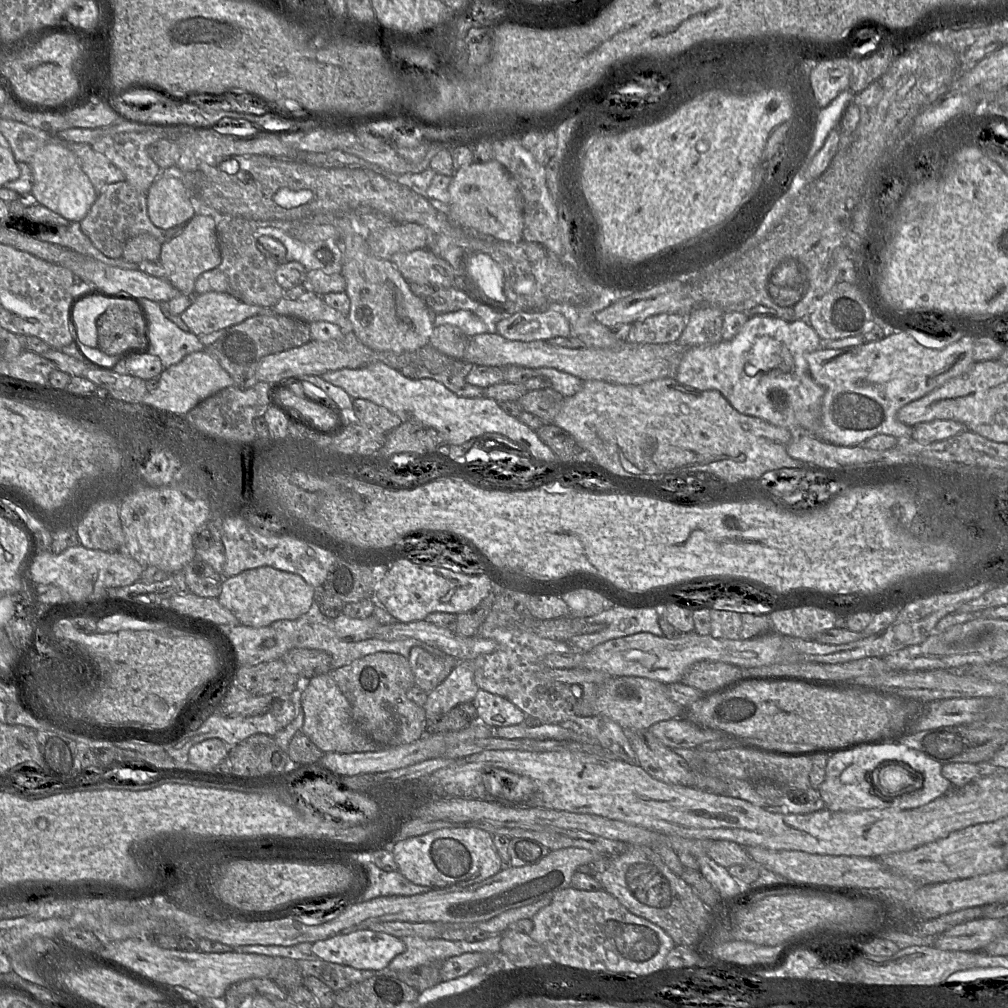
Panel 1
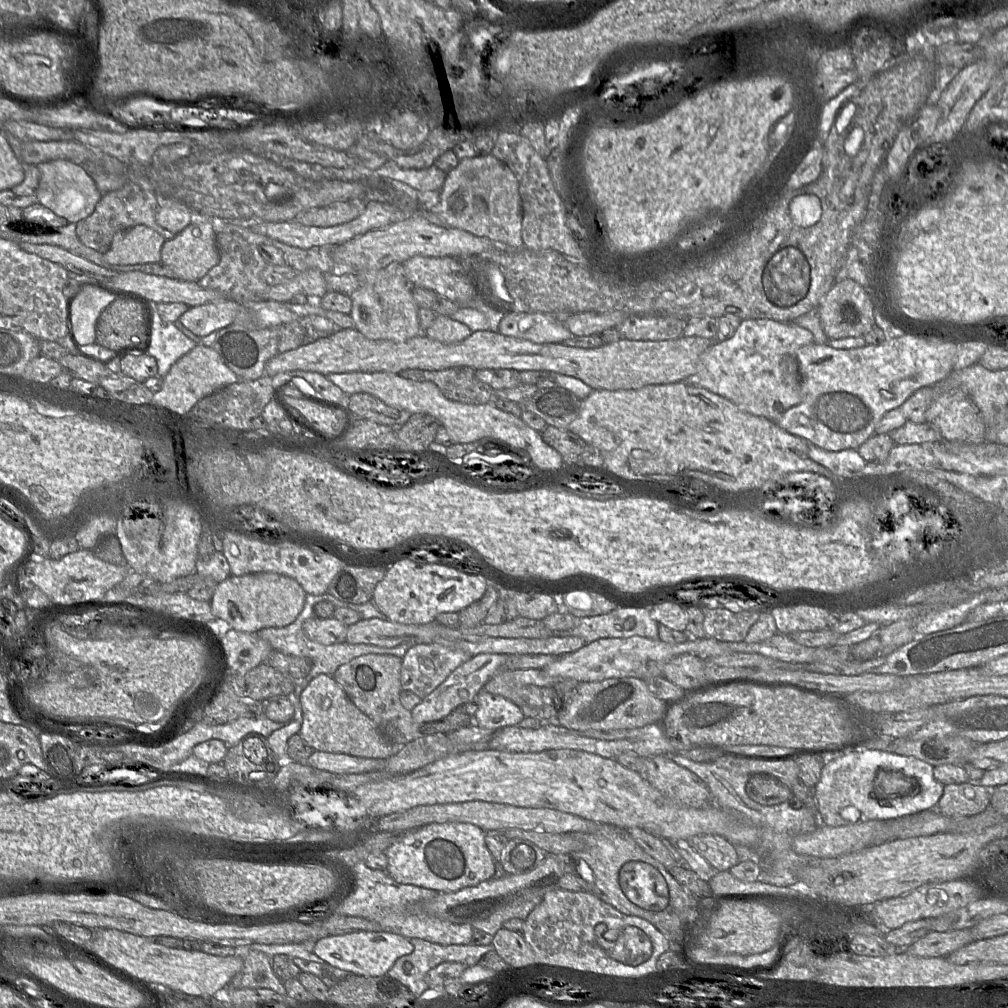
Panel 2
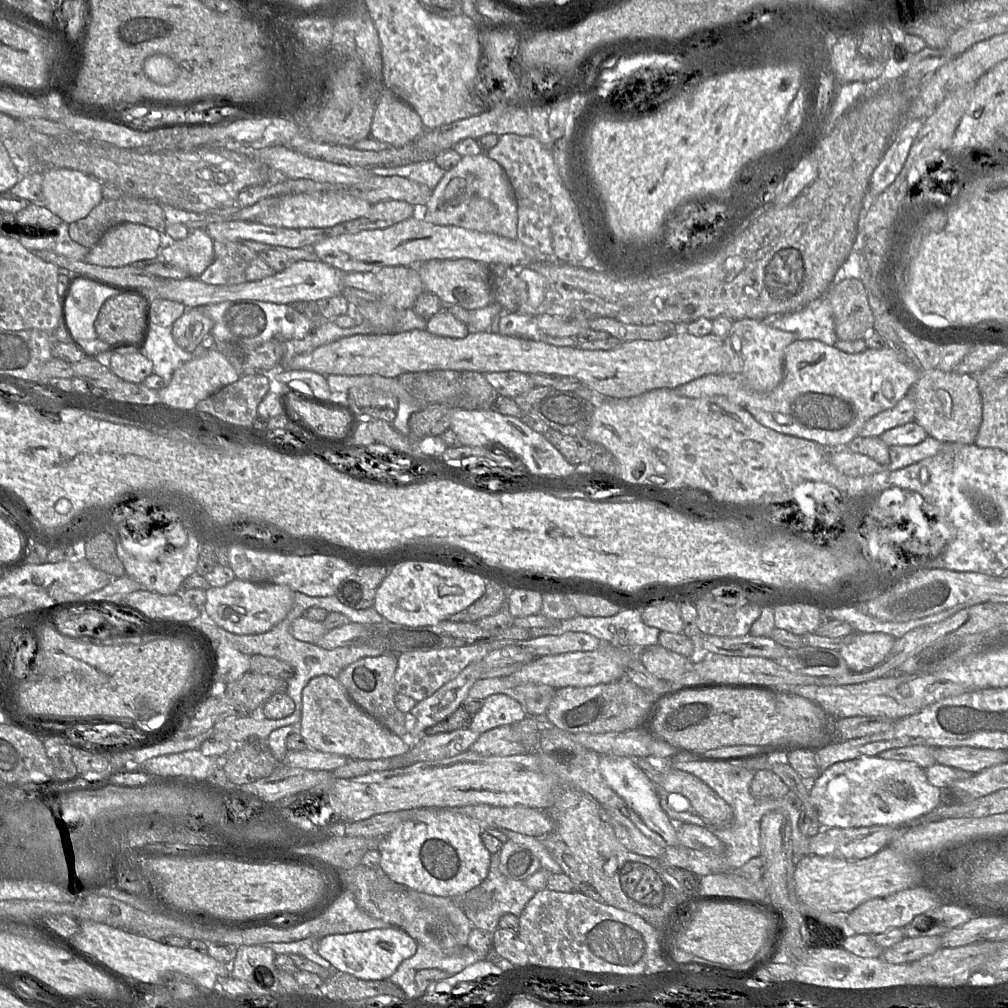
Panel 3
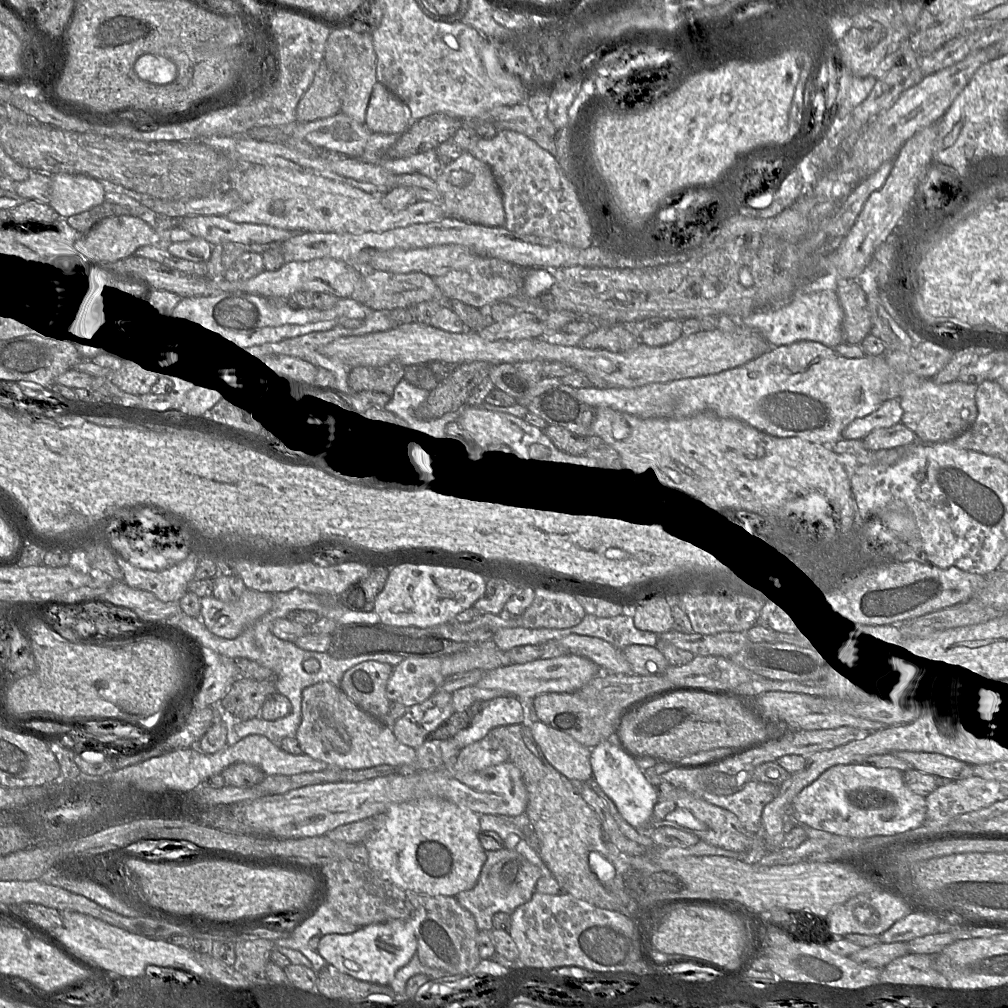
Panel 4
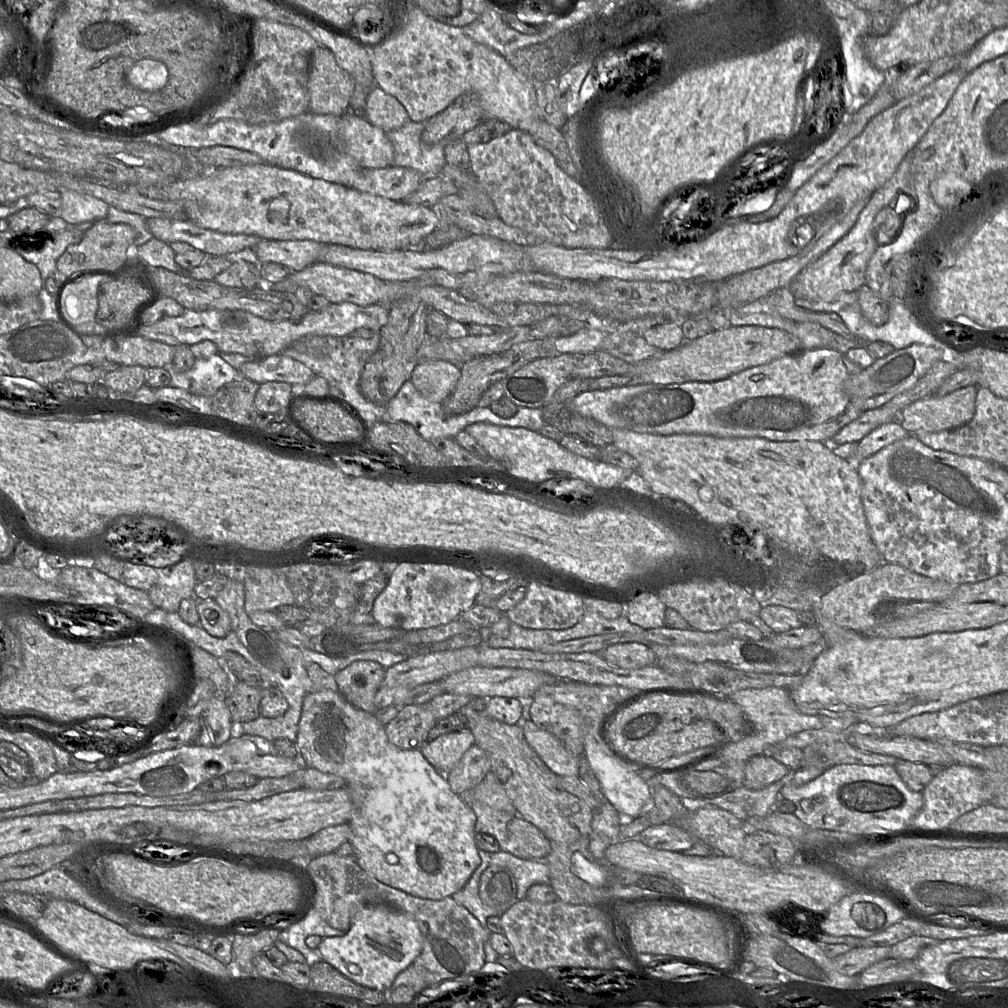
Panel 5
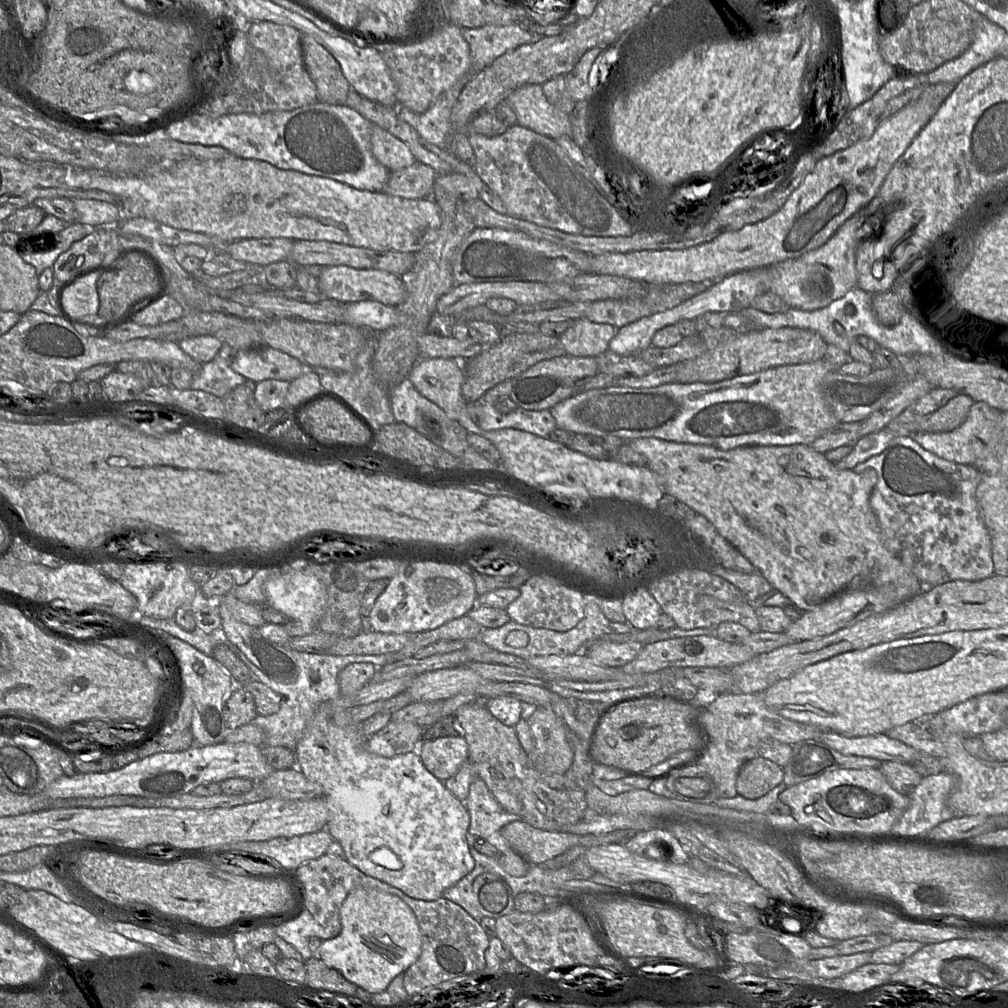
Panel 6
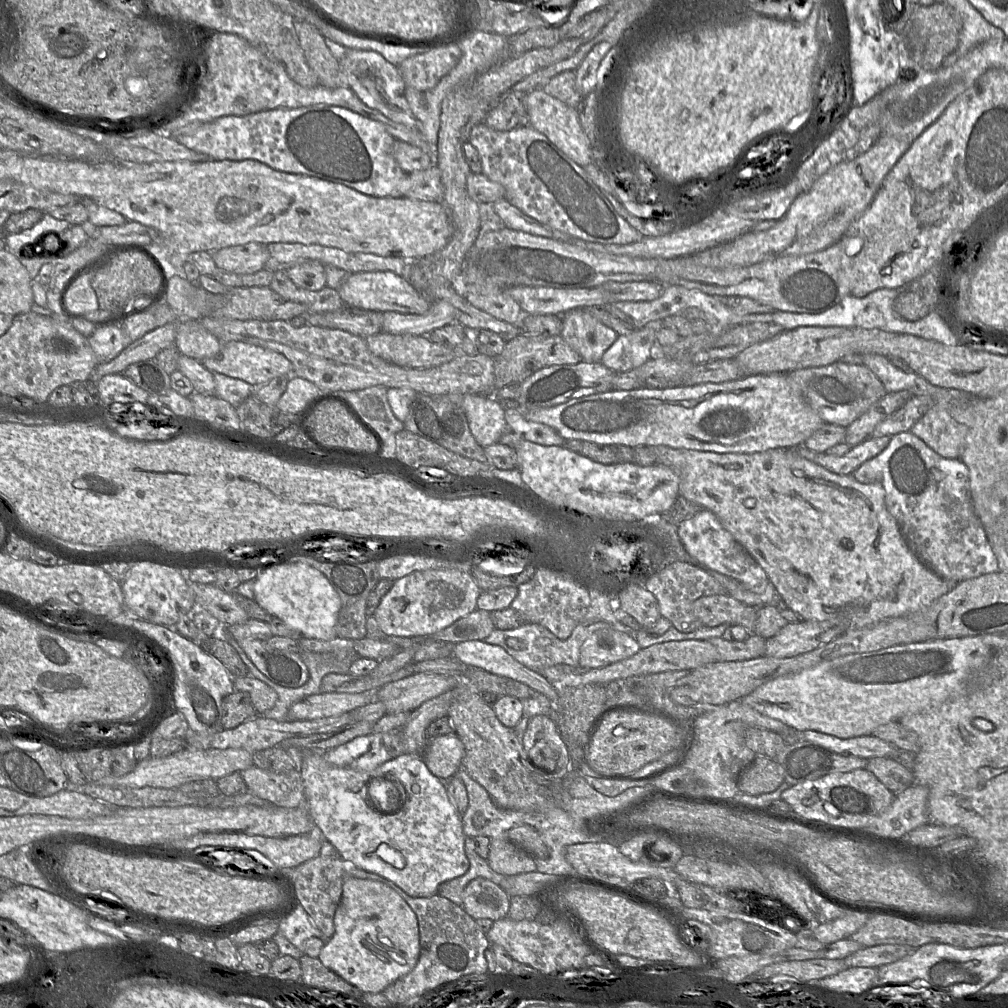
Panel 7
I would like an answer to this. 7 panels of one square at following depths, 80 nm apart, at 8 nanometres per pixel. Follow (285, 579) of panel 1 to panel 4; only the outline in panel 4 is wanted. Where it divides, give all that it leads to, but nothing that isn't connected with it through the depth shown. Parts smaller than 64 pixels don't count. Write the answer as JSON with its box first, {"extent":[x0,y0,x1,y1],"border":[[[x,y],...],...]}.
{"extent":[200,589,273,639],"border":[[[246,589],[236,601],[231,602],[206,596],[201,598],[200,619],[216,636],[234,639],[272,606],[273,594],[251,589]]]}

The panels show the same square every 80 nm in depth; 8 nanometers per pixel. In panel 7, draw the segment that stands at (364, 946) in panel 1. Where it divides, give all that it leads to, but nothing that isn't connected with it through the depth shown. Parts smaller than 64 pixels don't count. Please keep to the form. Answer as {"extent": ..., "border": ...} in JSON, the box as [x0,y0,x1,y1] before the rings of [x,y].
{"extent":[318,878,419,993],"border":[[[345,878],[334,925],[335,932],[325,941],[318,958],[363,993],[383,992],[395,980],[408,974],[419,959],[417,916],[396,891],[380,881]]]}

